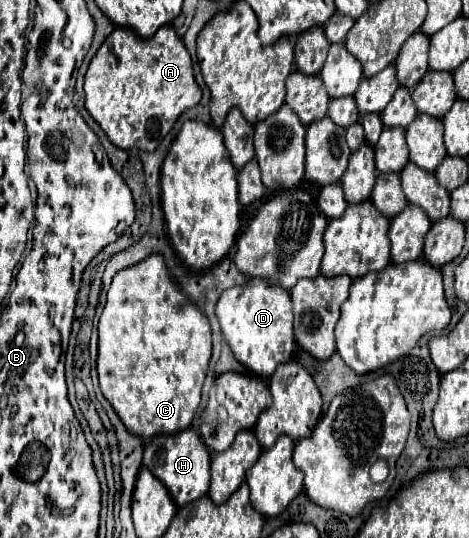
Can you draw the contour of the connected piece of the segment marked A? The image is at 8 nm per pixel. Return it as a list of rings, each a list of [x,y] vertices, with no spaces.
[[[172,25],[160,27],[150,39],[140,39],[116,27],[94,55],[86,77],[86,109],[108,139],[120,149],[154,151],[168,135],[178,115],[200,103],[202,91],[192,75],[192,59]]]

